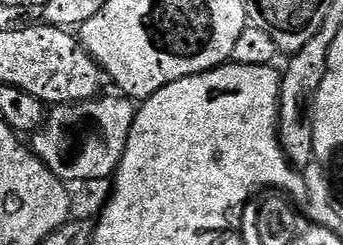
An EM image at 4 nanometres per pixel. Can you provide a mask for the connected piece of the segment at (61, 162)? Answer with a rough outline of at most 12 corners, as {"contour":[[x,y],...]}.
{"contour":[[138,105],[50,107],[33,152],[60,180],[110,179]]}

